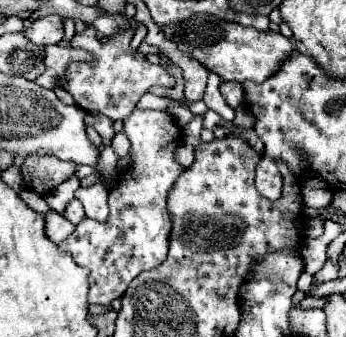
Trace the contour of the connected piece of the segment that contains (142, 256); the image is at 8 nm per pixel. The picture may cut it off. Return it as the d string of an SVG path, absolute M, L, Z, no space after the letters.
M133 110L125 120L123 132L131 140L133 164L119 174L115 188L109 192L109 218L105 222L83 218L75 232L59 244L61 250L73 256L75 264L89 268L89 304L101 306L121 298L135 276L159 266L167 258L171 236L167 196L185 170L175 160L183 138L181 128L167 110Z

